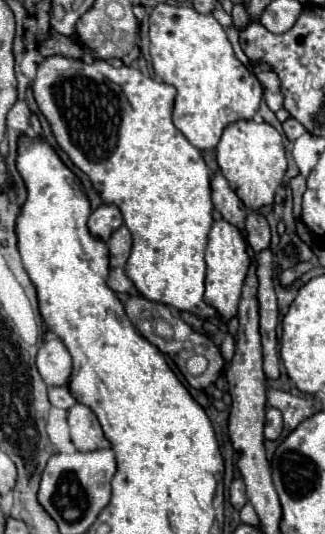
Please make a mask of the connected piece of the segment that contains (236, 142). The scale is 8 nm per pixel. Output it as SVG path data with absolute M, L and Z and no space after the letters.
M255 121L231 123L223 131L215 153L223 177L229 181L229 187L233 187L233 191L249 211L259 211L261 207L273 205L275 191L283 183L283 175L287 171L283 137L277 129L273 129L269 123Z

